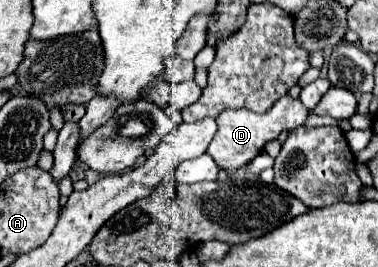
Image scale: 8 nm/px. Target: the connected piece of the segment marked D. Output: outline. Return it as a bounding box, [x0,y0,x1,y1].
[208,94,308,170]

